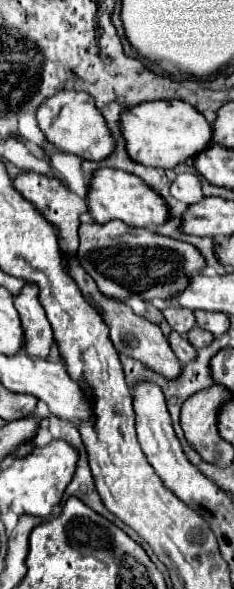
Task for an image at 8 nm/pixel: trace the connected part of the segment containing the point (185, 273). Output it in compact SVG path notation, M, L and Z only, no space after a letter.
M119 220L107 224L81 224L79 242L77 258L81 266L97 282L99 290L115 300L141 296L143 300L163 298L169 302L189 284L189 278L205 266L205 260L195 246L155 234L147 228L127 226Z

